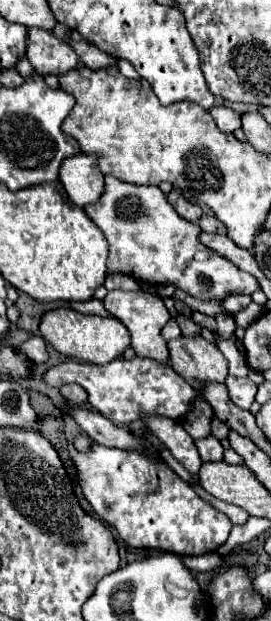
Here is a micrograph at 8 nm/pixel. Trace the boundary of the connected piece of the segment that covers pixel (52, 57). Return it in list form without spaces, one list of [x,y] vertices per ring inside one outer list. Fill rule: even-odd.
[[[27,28],[25,56],[41,76],[63,76],[79,66],[79,58],[71,46],[55,38],[49,30],[39,28]]]

